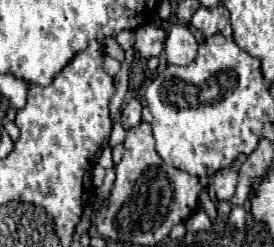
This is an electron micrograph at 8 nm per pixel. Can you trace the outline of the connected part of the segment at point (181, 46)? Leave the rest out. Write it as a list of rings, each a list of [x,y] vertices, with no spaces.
[[[173,25],[165,41],[165,55],[169,65],[189,65],[197,57],[197,41],[187,25]]]

